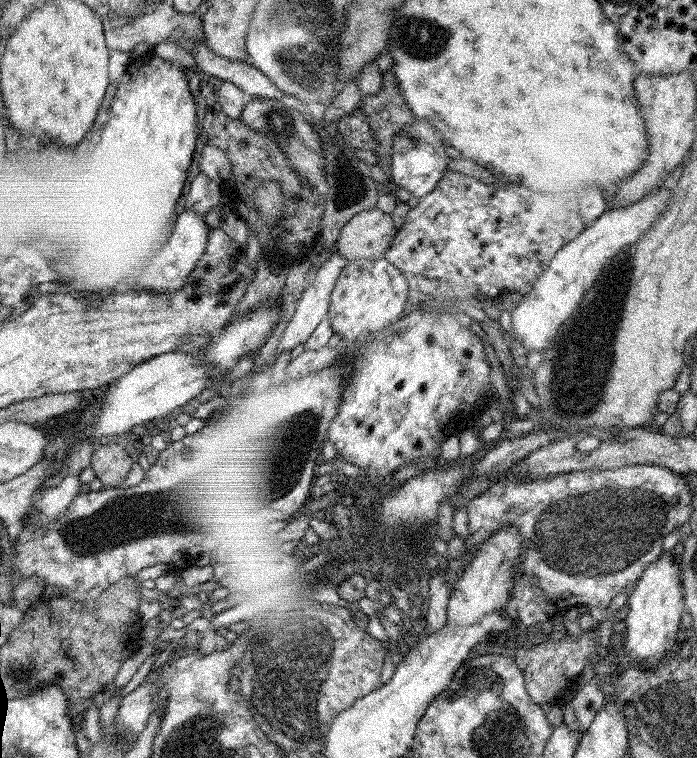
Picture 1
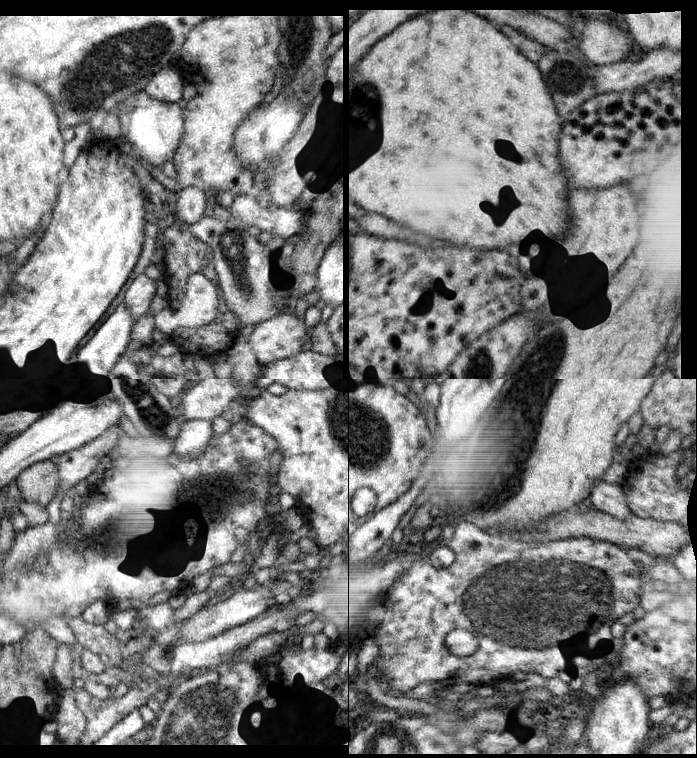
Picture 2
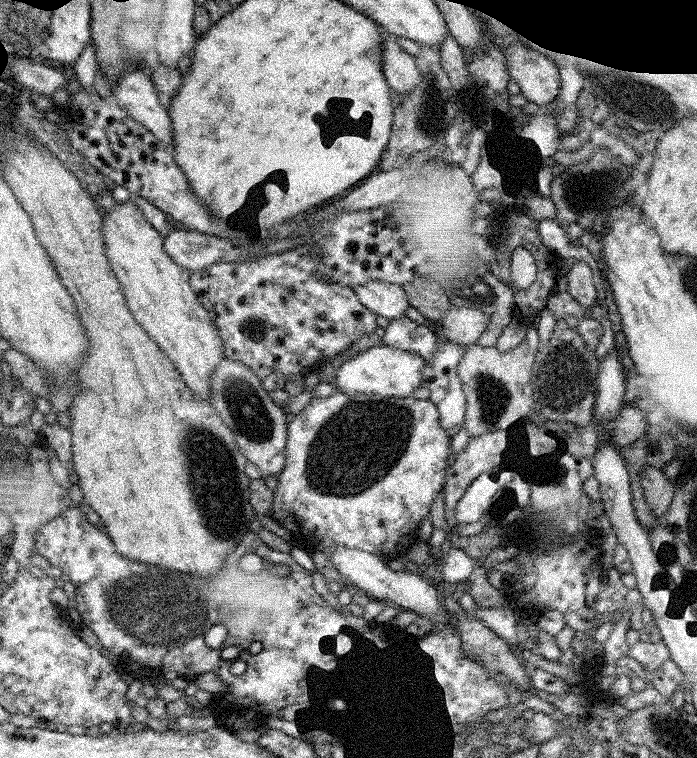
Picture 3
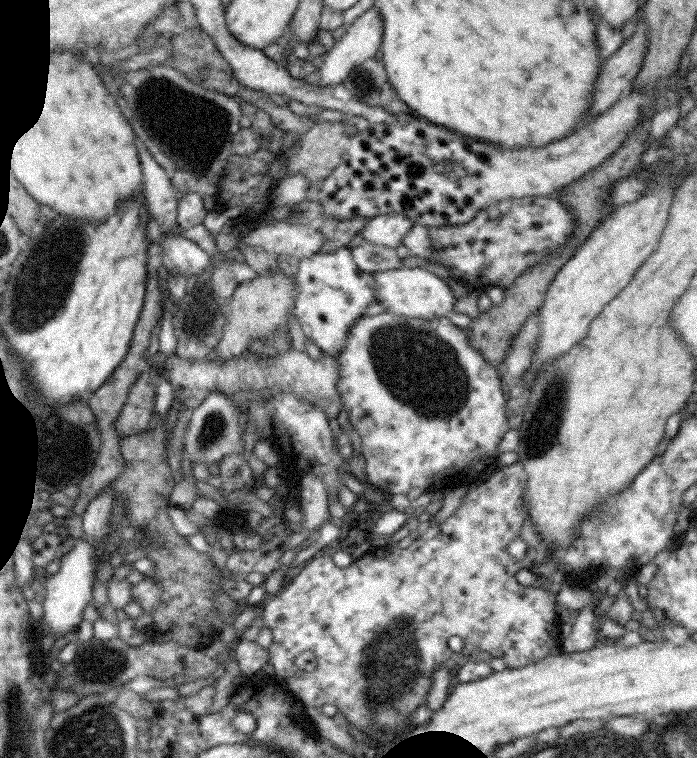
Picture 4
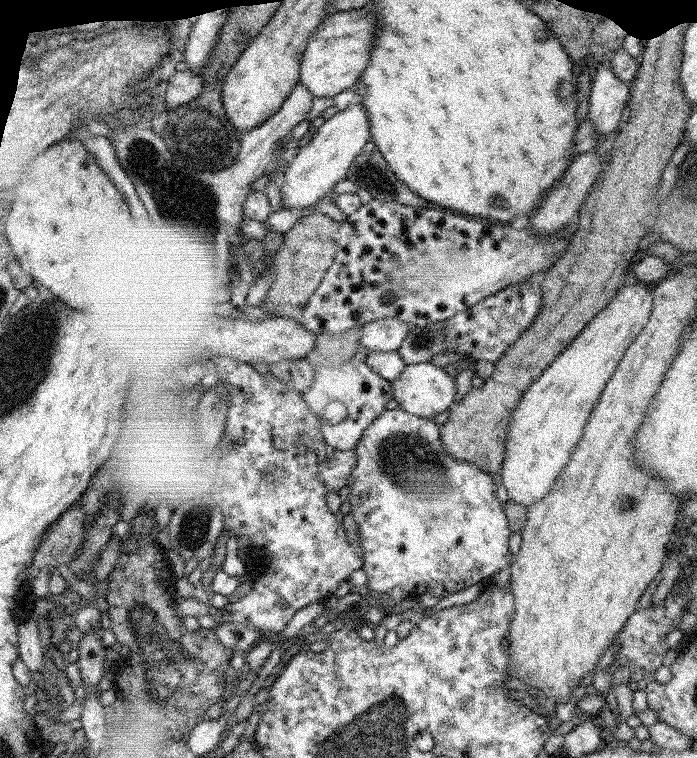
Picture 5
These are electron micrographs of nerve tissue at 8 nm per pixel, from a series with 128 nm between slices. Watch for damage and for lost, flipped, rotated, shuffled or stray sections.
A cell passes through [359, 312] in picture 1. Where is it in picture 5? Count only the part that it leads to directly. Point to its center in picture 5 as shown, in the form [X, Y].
[426, 391]

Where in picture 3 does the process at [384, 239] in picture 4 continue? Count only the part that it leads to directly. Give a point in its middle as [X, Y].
[386, 302]

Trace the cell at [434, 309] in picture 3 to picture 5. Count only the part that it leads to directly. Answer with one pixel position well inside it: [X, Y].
[332, 351]

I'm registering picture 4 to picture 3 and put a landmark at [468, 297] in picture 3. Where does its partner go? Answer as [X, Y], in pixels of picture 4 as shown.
[313, 214]

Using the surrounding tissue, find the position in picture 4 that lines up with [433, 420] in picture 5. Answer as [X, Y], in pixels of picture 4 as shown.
[436, 327]

